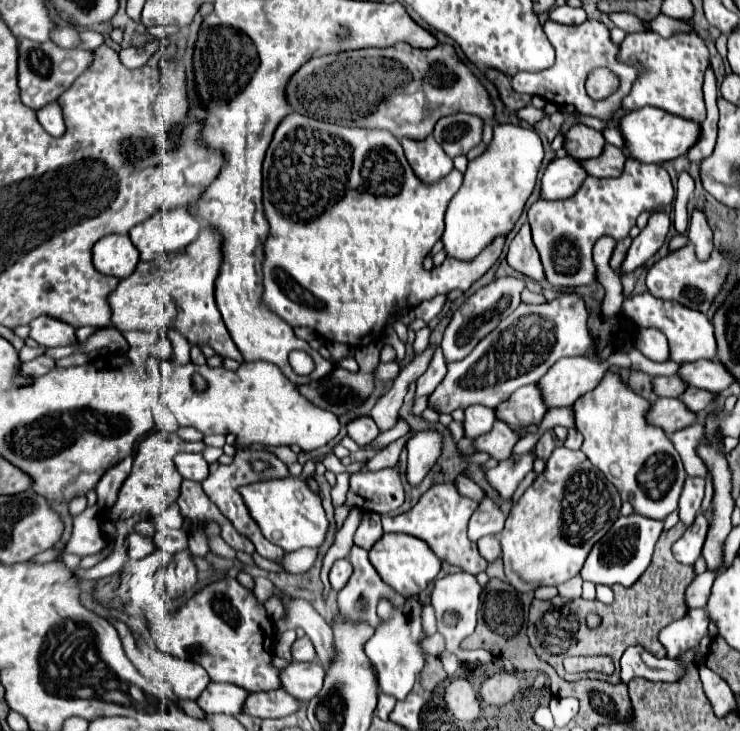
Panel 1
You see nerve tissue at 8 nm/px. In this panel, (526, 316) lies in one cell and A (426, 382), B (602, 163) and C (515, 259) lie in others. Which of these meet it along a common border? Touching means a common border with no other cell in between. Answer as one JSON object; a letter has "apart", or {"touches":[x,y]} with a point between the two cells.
{"A":{"touches":[441,381]},"B":"apart","C":"apart"}

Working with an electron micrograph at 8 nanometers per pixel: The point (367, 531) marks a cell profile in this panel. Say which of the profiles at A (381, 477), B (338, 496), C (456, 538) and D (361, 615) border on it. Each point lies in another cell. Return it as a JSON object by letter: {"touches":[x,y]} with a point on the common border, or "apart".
{"A":{"touches":[373,511]},"B":"apart","C":{"touches":[381,523]},"D":{"touches":[361,547]}}

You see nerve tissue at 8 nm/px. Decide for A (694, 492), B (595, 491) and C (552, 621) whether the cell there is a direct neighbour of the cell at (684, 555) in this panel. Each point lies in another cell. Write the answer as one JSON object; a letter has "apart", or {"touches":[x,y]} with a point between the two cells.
{"A":{"touches":[694,518]},"B":"apart","C":{"touches":[682,534]}}

